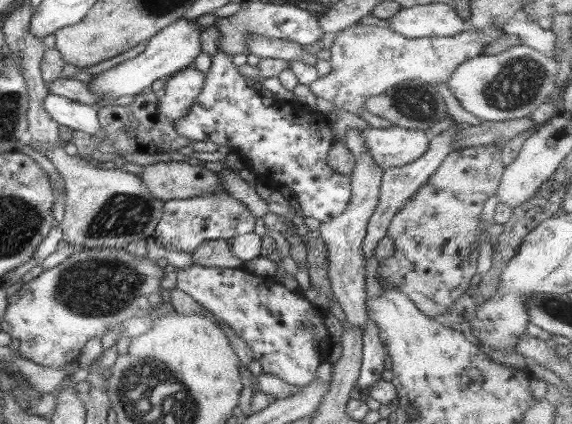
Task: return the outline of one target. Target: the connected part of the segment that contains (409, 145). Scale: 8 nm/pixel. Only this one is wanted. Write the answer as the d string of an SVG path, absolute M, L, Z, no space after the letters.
M392 126L365 128L364 143L374 162L383 170L409 165L424 156L431 144L429 131Z

